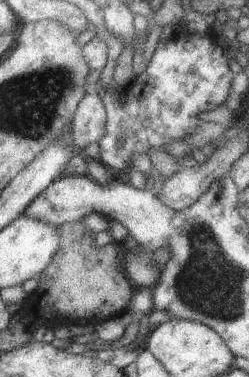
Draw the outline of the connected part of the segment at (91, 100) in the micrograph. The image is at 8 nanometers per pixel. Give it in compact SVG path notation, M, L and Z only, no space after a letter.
M91 89L80 101L72 122L73 143L81 148L99 142L106 133L107 111L100 96Z

